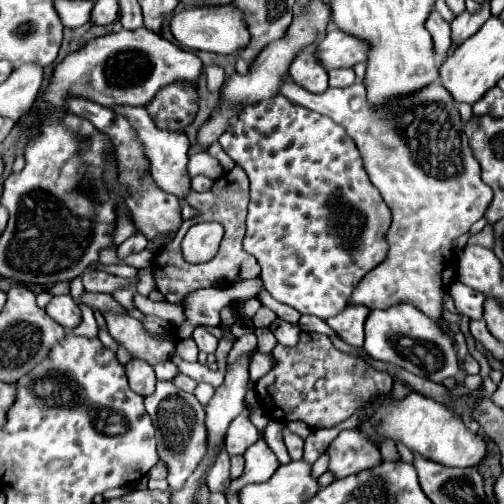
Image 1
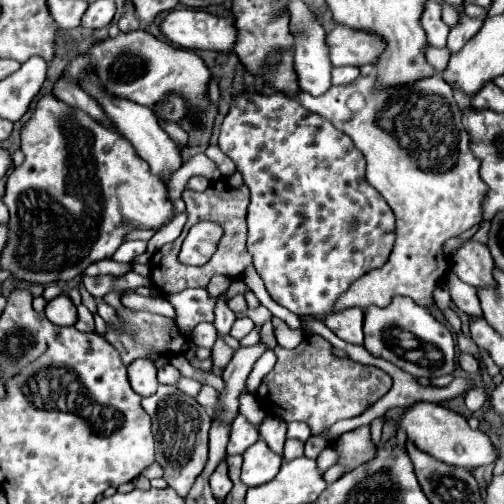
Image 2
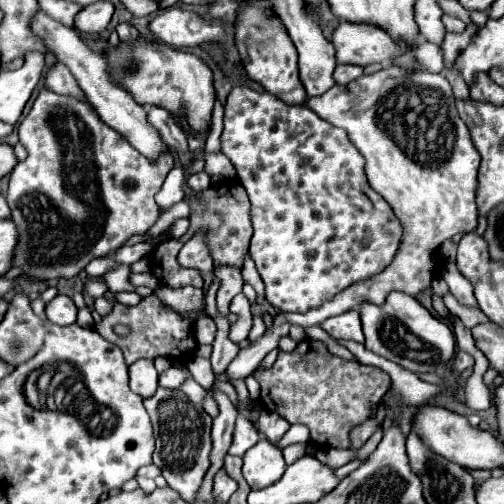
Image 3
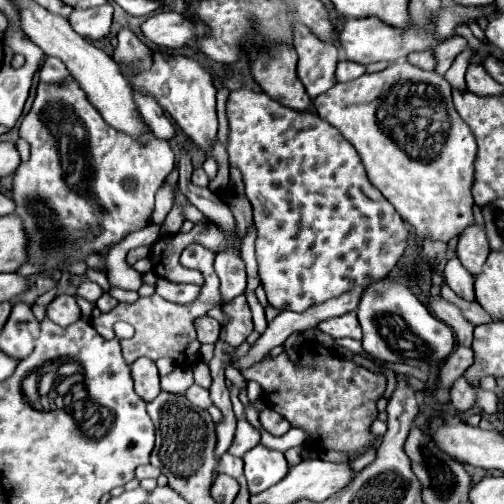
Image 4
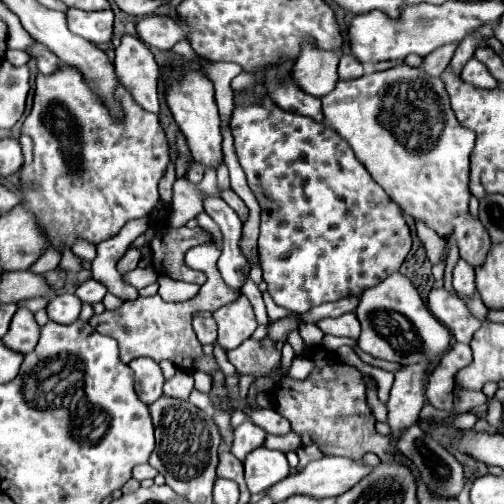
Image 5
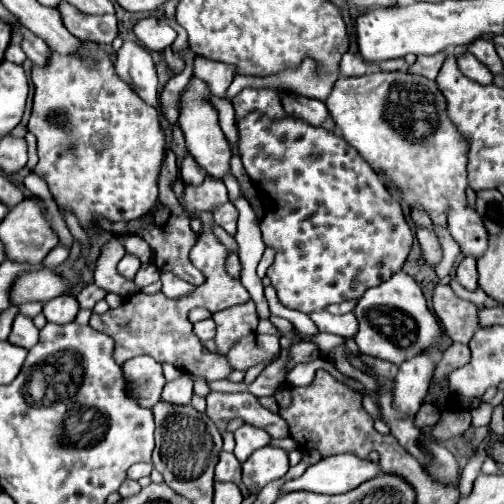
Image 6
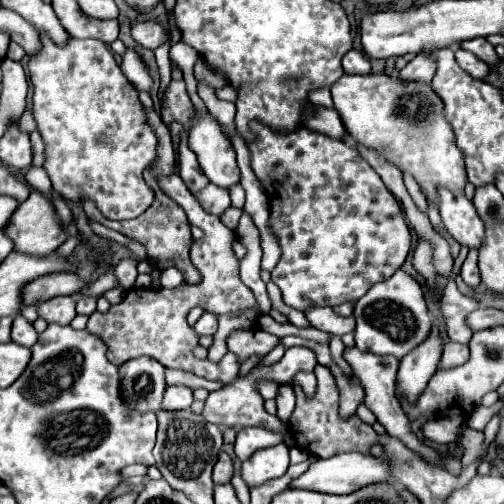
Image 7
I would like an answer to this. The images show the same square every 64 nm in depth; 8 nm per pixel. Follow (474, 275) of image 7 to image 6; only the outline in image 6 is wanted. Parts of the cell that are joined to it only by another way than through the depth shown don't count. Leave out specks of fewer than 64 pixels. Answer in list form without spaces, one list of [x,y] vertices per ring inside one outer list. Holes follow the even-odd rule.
[[[466,256],[460,266],[456,268],[456,280],[466,288],[466,290],[476,290],[476,258]]]

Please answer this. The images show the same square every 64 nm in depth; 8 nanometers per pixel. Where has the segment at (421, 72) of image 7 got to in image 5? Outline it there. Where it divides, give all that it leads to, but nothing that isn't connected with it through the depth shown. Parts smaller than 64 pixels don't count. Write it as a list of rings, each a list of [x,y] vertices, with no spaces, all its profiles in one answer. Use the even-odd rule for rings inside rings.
[[[444,44],[440,48],[436,48],[434,52],[430,52],[426,58],[424,58],[424,70],[430,74],[430,76],[442,76],[442,72],[448,68],[454,52],[456,52],[458,44]]]

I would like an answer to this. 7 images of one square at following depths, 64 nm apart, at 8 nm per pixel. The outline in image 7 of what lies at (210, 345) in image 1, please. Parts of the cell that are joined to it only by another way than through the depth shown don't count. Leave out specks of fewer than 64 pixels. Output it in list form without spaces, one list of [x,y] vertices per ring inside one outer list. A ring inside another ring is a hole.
[[[204,312],[204,316],[194,324],[194,330],[200,334],[200,336],[214,336],[216,334],[216,314],[212,312]]]

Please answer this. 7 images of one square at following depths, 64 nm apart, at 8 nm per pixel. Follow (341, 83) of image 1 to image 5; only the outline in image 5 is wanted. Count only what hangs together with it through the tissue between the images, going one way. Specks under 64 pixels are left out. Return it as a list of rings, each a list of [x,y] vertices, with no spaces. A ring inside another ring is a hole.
[[[342,56],[340,64],[338,64],[338,76],[340,80],[352,80],[352,78],[360,78],[364,74],[362,64],[358,60],[352,60],[352,56]]]

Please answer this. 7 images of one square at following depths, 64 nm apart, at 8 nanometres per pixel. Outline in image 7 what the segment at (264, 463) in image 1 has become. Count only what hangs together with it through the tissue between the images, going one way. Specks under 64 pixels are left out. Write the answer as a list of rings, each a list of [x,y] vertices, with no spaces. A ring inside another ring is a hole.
[[[278,444],[256,450],[246,462],[242,462],[242,478],[248,488],[260,486],[272,478],[280,478],[288,470],[288,446]]]

